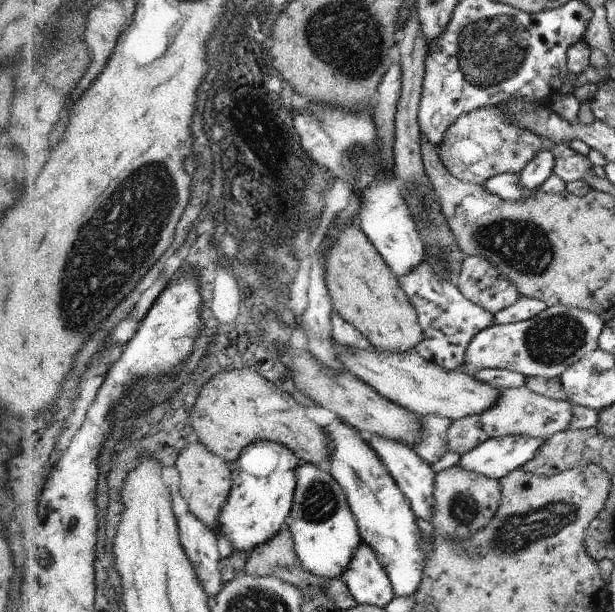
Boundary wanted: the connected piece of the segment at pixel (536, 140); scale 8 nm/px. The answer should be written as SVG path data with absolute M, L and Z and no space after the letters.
M497 104L473 109L449 126L439 156L455 178L482 185L497 174L520 172L541 150L558 149L551 140L515 126L511 118L505 118L507 114L501 108Z

